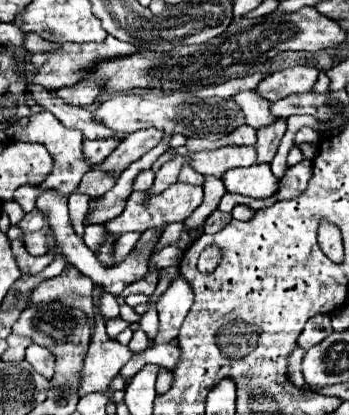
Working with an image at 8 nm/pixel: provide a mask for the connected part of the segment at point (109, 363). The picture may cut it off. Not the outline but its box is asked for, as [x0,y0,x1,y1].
[79,285,133,397]

